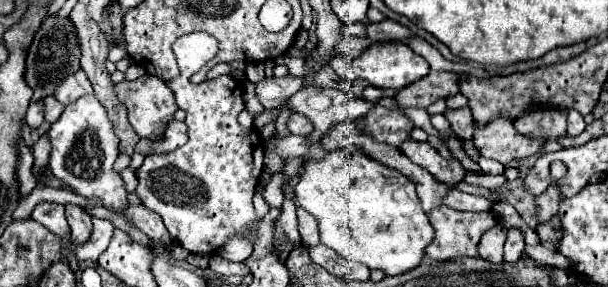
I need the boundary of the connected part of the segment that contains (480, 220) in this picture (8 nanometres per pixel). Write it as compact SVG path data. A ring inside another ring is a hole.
M441 207L429 211L429 221L435 229L435 239L427 245L425 253L435 261L445 261L457 255L477 255L481 235L497 221L493 213L465 213Z

